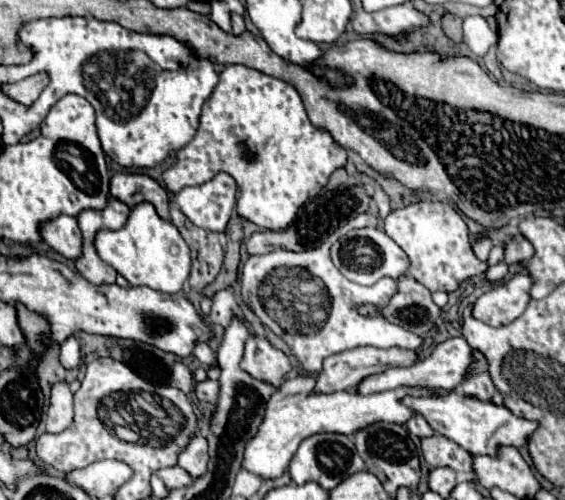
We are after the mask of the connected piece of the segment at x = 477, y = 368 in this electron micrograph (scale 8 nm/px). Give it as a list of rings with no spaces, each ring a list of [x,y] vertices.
[[[473,351],[477,363],[473,363],[471,367],[471,375],[465,379],[465,383],[461,385],[461,393],[465,397],[477,397],[479,401],[491,401],[493,393],[495,393],[495,385],[489,377],[489,371],[487,371],[487,361],[481,353]]]

